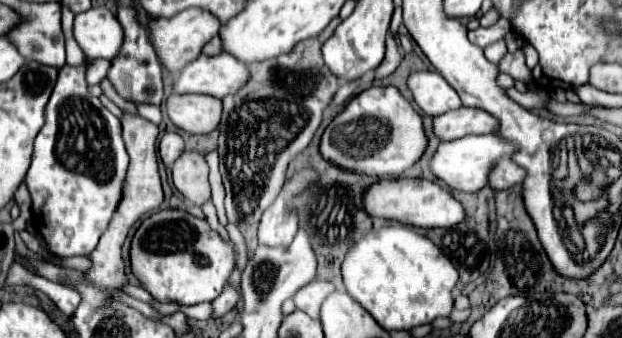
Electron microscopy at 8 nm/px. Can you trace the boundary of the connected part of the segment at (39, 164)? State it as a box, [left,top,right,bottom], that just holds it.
[24,66,128,256]

